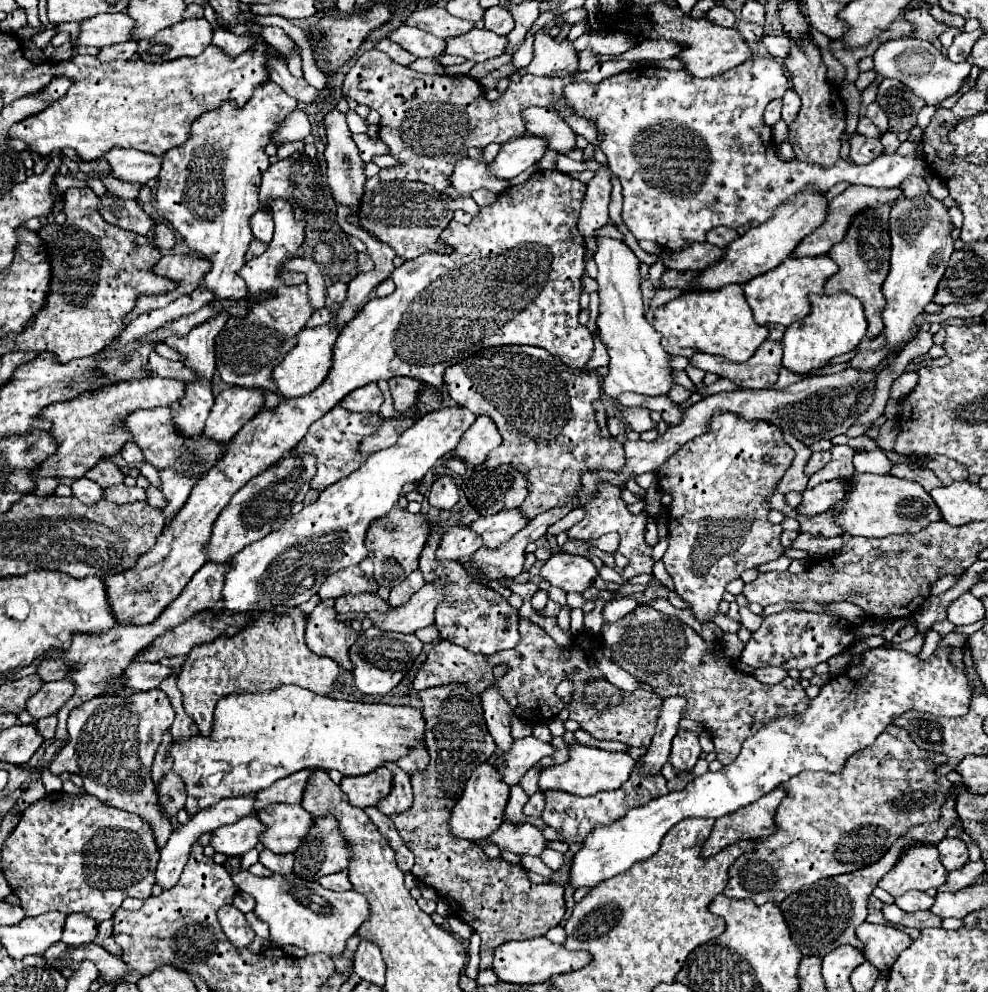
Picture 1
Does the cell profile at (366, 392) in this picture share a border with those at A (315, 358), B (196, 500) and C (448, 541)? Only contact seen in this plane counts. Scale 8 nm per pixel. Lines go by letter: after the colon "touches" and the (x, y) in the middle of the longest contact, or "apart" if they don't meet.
A: apart
B: touches (355, 389)
C: apart

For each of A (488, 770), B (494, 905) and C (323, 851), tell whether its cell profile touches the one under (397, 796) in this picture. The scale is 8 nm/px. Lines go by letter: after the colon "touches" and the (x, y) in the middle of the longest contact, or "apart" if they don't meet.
A: apart
B: touches (412, 799)
C: apart

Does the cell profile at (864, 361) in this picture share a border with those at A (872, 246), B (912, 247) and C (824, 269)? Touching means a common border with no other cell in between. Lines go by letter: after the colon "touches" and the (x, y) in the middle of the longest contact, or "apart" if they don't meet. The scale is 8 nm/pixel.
A: touches (874, 337)
B: touches (886, 340)
C: apart

